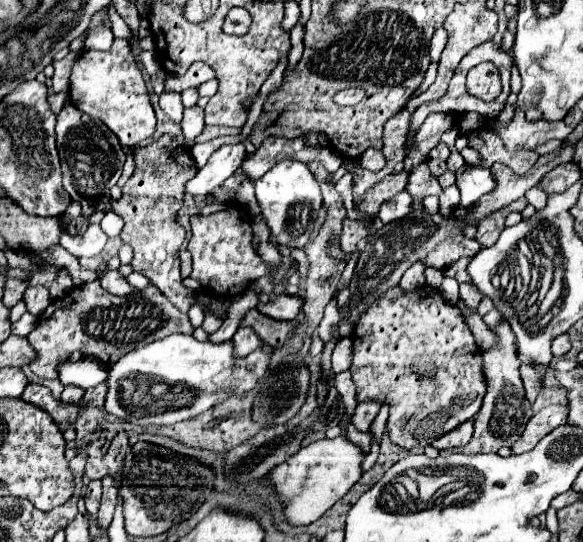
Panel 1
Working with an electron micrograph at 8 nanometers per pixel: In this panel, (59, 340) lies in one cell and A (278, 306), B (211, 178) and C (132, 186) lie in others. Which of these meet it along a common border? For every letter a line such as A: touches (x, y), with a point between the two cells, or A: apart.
A: apart
B: apart
C: touches (168, 299)

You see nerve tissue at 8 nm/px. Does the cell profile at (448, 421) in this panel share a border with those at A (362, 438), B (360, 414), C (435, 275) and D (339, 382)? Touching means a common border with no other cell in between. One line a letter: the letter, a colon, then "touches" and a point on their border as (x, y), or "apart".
A: apart
B: touches (370, 400)
C: touches (431, 286)
D: touches (354, 385)

